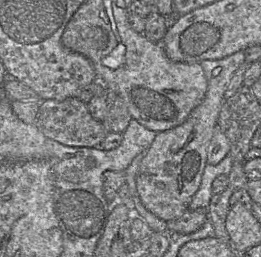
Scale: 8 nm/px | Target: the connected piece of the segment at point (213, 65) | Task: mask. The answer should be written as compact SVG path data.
M244 50L222 59L201 61L199 64L208 80L204 99L181 125L157 132L154 141L145 151L136 175L136 189L144 207L158 218L168 222L179 218L188 210L208 163L208 145L218 125L219 113L227 98L230 81L244 62Z

